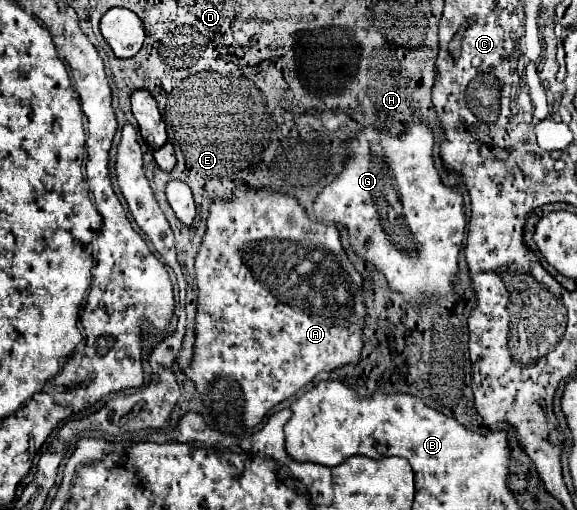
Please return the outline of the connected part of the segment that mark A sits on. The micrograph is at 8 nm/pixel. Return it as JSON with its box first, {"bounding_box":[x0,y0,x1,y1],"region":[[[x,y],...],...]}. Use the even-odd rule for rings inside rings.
{"bounding_box":[183,186,365,426],"region":[[[241,186],[239,190],[233,192],[233,200],[217,200],[211,204],[209,218],[207,218],[207,234],[203,238],[201,250],[195,258],[195,272],[197,272],[197,288],[199,288],[199,298],[197,298],[197,326],[195,326],[195,354],[193,362],[189,368],[183,372],[195,382],[197,392],[203,396],[205,402],[211,402],[209,394],[209,384],[217,376],[233,376],[243,390],[245,398],[245,412],[243,412],[243,422],[245,426],[257,426],[267,410],[271,410],[275,404],[295,396],[299,390],[307,386],[307,380],[313,380],[319,372],[331,372],[337,366],[343,364],[355,364],[359,360],[359,352],[363,348],[363,336],[361,328],[365,326],[365,306],[363,306],[363,276],[355,270],[355,266],[347,260],[347,254],[341,246],[339,240],[339,230],[335,224],[321,224],[313,222],[305,210],[299,206],[299,202],[291,196],[279,194],[279,192],[267,192],[267,190],[249,190],[247,186]]]}

